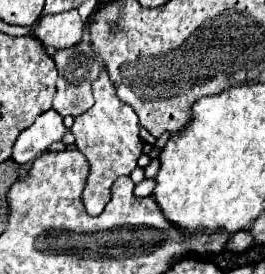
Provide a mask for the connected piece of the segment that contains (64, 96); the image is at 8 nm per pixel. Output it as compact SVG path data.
M89 22L84 25L83 37L79 44L73 48L67 48L67 50L57 50L53 54L53 60L55 60L57 70L59 70L57 96L53 100L53 110L57 110L61 116L79 116L79 114L87 112L93 104L91 84L99 76L99 72L103 70L103 62L99 60L97 52L91 48Z

